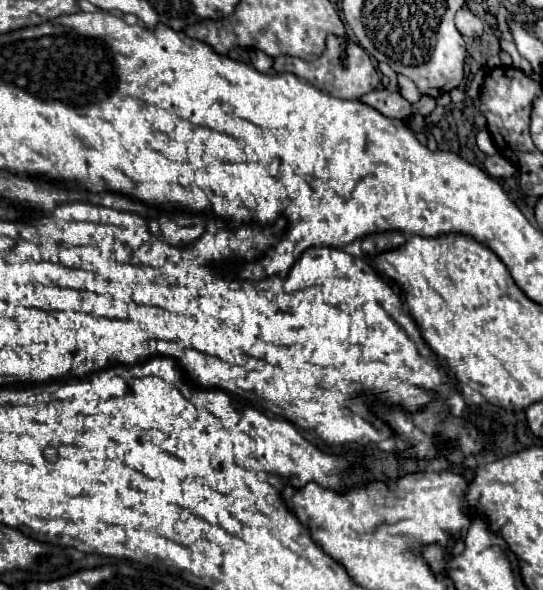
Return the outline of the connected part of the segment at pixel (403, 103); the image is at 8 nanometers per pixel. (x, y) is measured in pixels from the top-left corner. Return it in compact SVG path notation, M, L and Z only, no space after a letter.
M376 89L372 93L366 93L360 97L360 101L392 119L406 119L412 113L412 105L400 93L392 93L388 89Z

